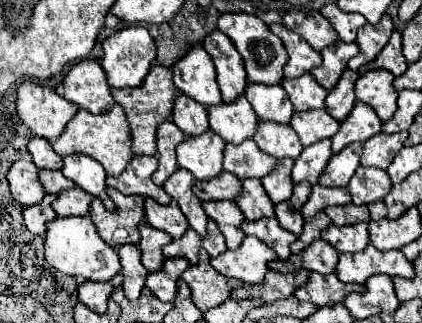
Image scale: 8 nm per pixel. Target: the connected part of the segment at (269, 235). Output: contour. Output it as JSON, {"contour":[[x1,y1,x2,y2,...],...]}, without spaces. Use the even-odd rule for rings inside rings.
{"contour":[[264,217,258,221,244,221,242,223,244,235,254,235,262,239,268,247,272,247,278,253,278,259,288,259,290,255,290,243,296,241,298,237,278,225,274,217]]}

